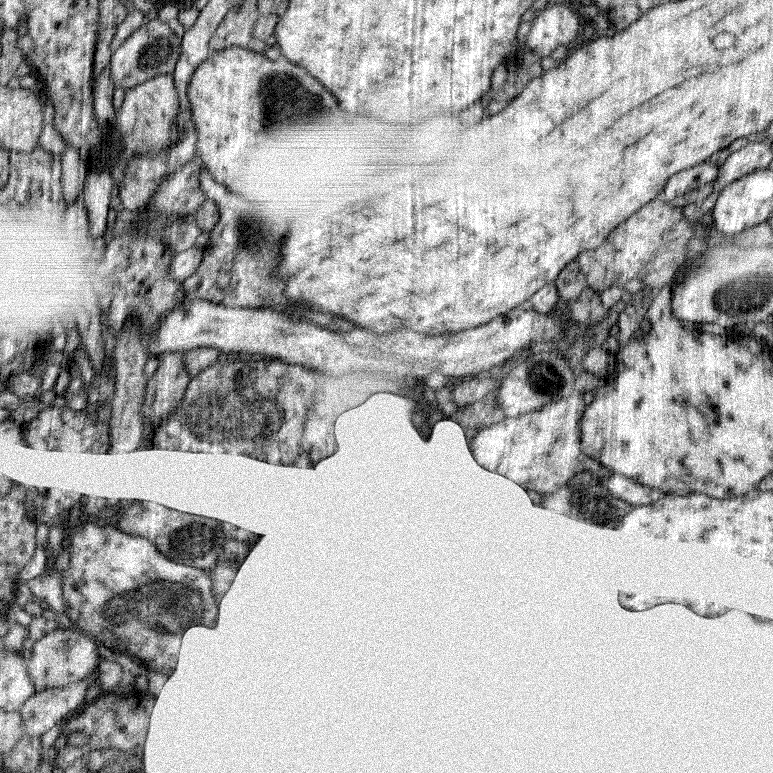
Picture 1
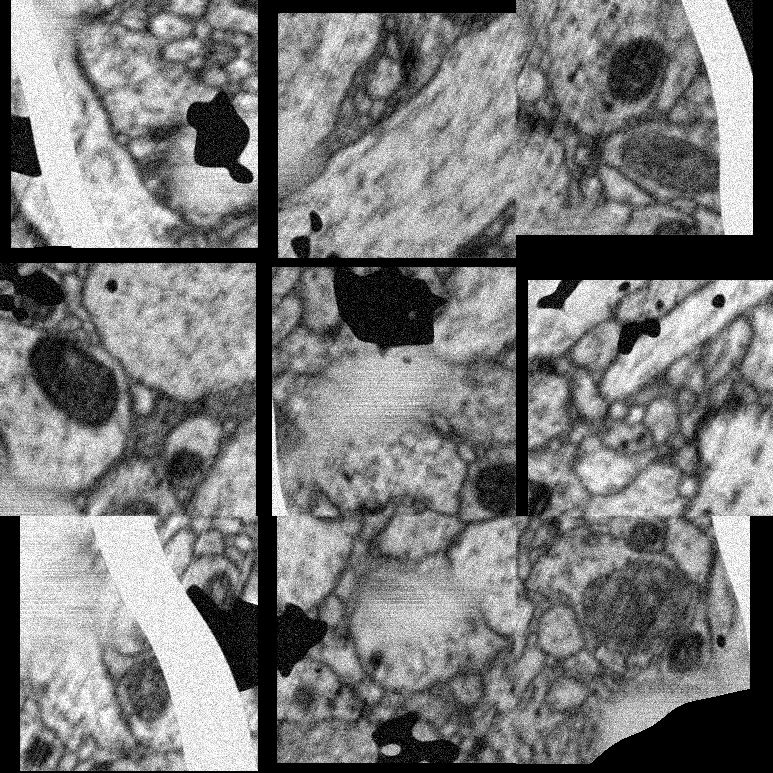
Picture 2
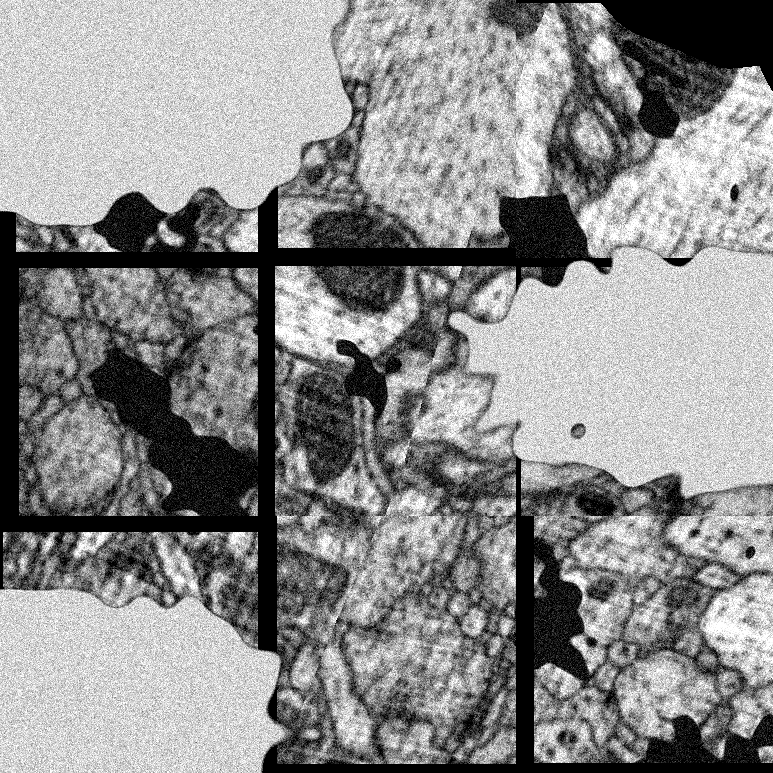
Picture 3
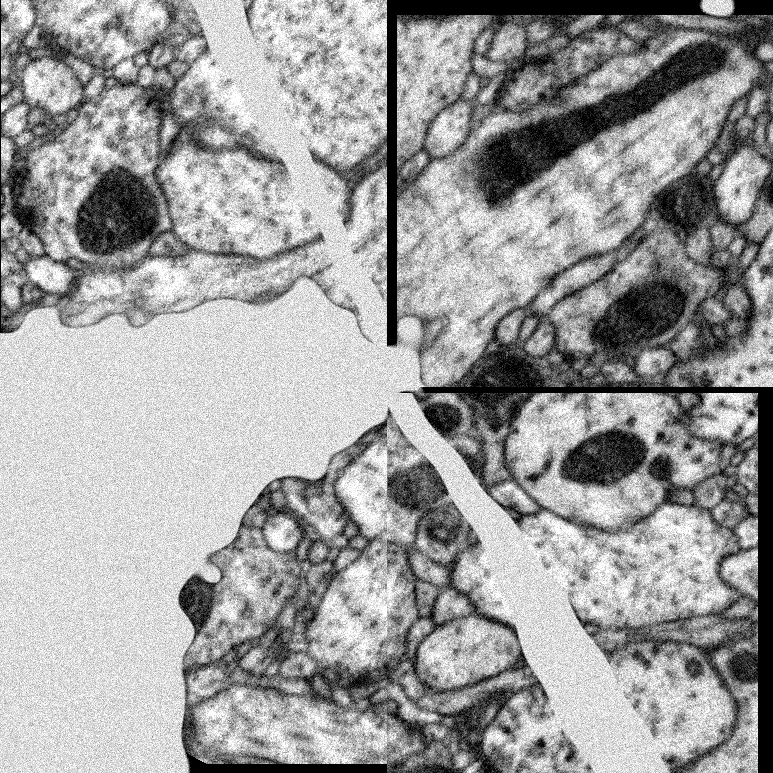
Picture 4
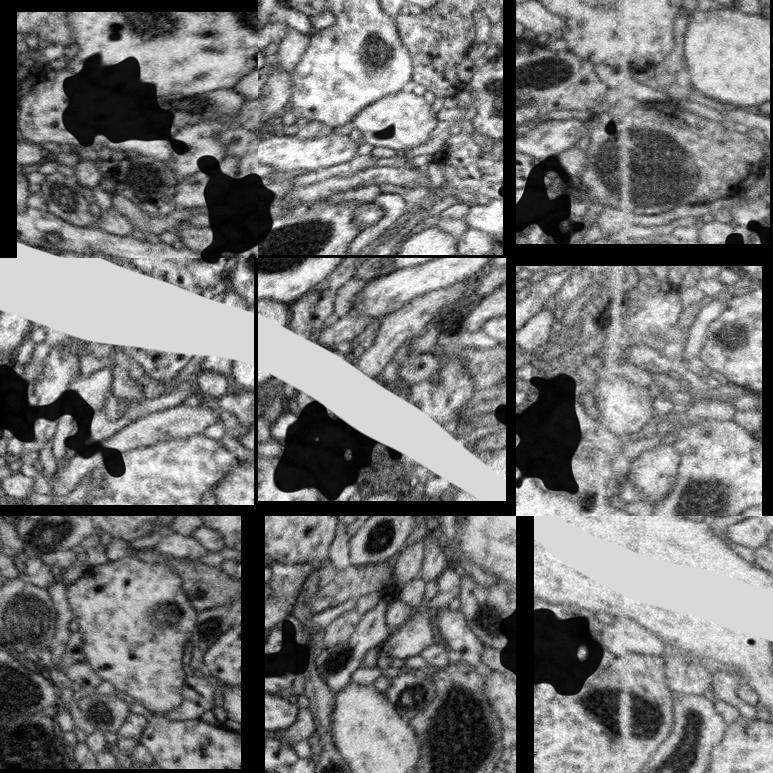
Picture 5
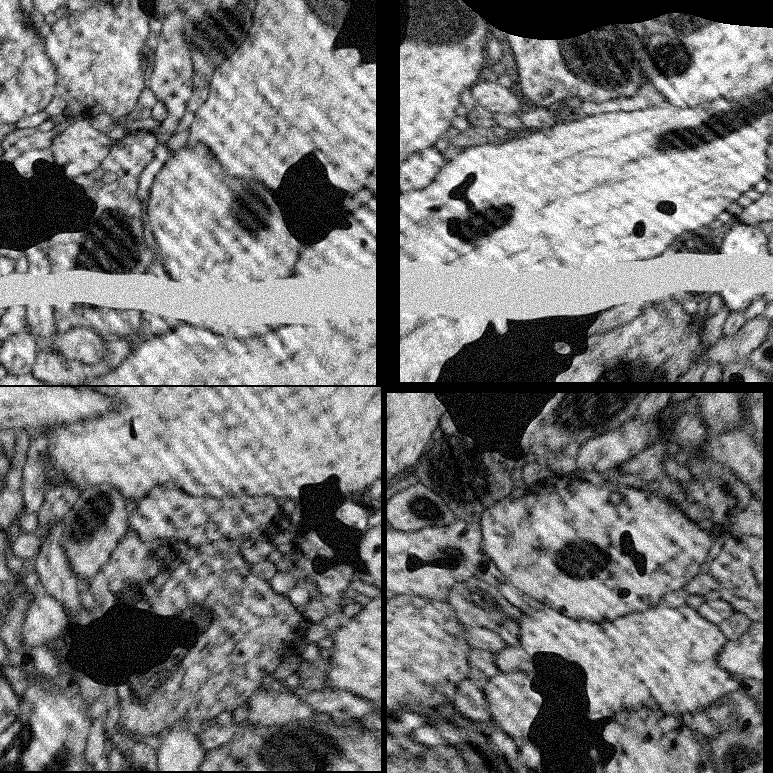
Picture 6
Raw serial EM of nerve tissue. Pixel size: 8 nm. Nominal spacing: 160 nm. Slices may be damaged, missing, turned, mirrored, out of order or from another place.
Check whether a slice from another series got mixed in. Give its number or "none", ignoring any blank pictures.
5

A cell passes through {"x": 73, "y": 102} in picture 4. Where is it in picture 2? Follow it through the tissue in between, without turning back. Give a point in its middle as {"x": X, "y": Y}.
{"x": 159, "y": 723}

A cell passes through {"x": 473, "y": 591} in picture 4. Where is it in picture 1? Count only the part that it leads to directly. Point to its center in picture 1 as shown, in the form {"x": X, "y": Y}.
{"x": 771, "y": 545}

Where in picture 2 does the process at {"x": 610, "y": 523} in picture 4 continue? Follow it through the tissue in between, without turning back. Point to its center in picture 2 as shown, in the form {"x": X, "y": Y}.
{"x": 764, "y": 489}

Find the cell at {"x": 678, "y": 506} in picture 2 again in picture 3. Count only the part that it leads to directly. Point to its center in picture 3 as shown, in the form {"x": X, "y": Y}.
{"x": 631, "y": 544}

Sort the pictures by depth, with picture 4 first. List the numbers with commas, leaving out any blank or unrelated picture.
4, 6, 1, 3, 2

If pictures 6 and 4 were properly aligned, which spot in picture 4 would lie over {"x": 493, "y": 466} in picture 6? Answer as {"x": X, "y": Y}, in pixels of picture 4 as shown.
{"x": 558, "y": 375}

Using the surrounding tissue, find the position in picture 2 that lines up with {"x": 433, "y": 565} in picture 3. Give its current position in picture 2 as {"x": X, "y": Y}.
{"x": 398, "y": 475}

